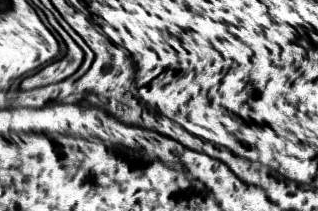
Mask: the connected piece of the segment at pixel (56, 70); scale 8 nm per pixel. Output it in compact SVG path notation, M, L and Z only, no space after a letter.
M62 28L58 30L60 36L64 38L66 46L68 46L68 52L64 58L44 66L42 70L38 70L36 74L32 76L26 76L22 82L20 82L20 90L32 90L32 88L40 88L40 86L48 86L48 84L54 84L54 82L60 82L64 78L68 78L70 74L74 74L82 60L84 60L84 52L82 48L68 36L68 32L64 32Z

